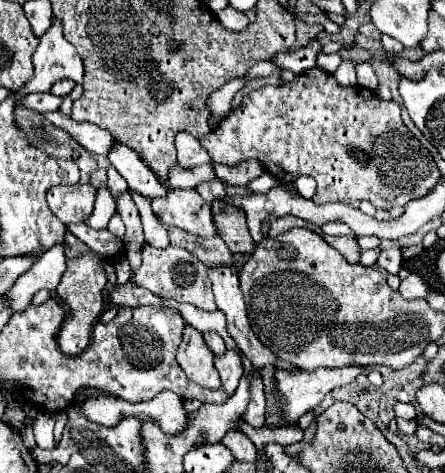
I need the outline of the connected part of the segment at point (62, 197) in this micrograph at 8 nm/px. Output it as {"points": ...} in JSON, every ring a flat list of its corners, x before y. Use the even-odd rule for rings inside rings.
{"points":[[65,185,53,187,47,193,47,203,59,221,85,221,93,211,93,185]]}

